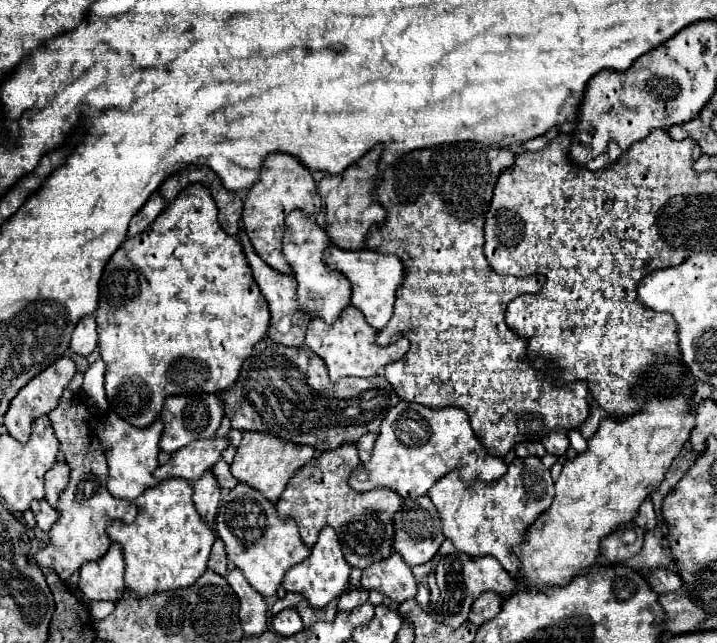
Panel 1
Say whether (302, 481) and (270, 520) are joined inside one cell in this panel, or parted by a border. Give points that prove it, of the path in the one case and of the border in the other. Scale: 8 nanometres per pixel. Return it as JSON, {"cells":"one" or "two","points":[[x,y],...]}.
{"cells":"two","points":[[276,503],[279,516],[281,518],[293,518],[297,523],[301,540],[307,546],[312,547]]}

